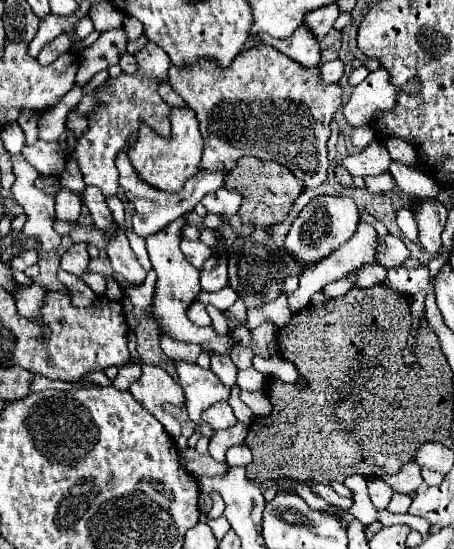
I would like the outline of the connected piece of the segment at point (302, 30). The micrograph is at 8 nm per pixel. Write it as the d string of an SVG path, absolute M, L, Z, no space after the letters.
M299 26L285 40L277 40L267 34L261 34L259 38L305 68L315 68L319 64L319 42L315 42L315 38L311 38L311 32L307 30L307 26Z

